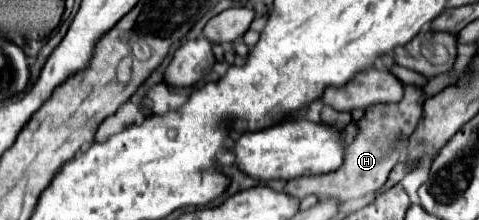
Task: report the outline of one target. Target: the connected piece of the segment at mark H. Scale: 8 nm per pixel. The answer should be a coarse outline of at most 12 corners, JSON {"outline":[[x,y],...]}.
{"outline":[[426,84],[366,108],[342,168],[286,182],[284,192],[346,202],[376,192],[402,158]]}

